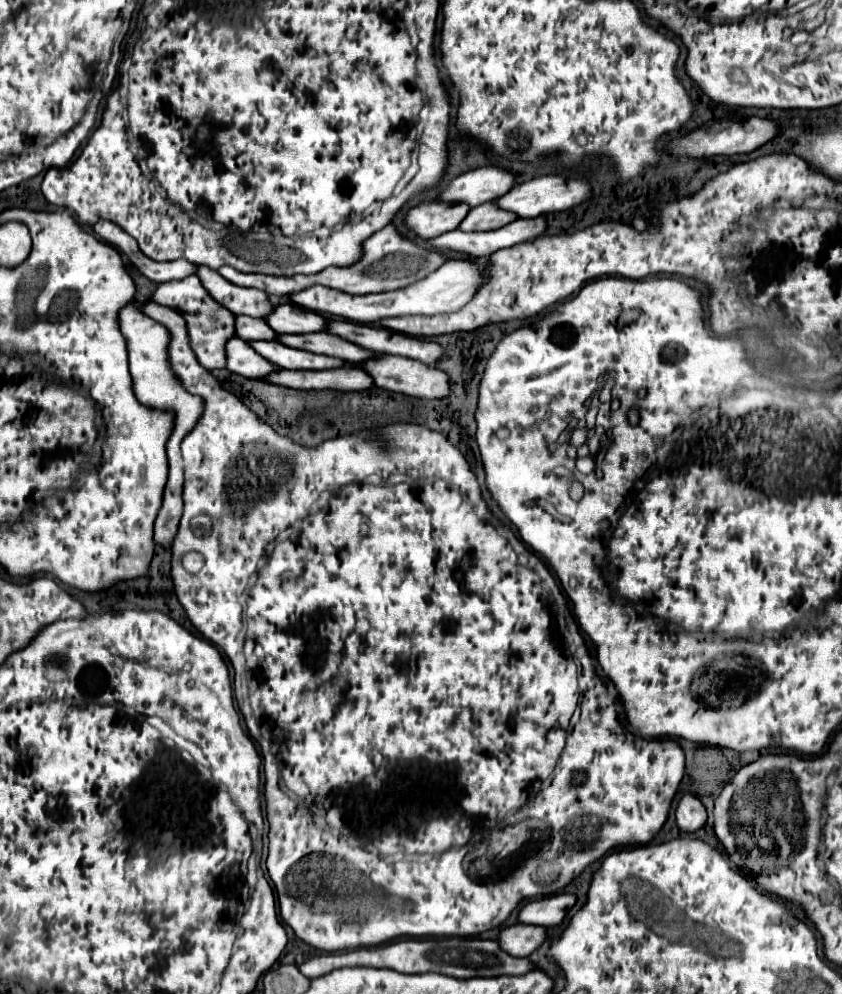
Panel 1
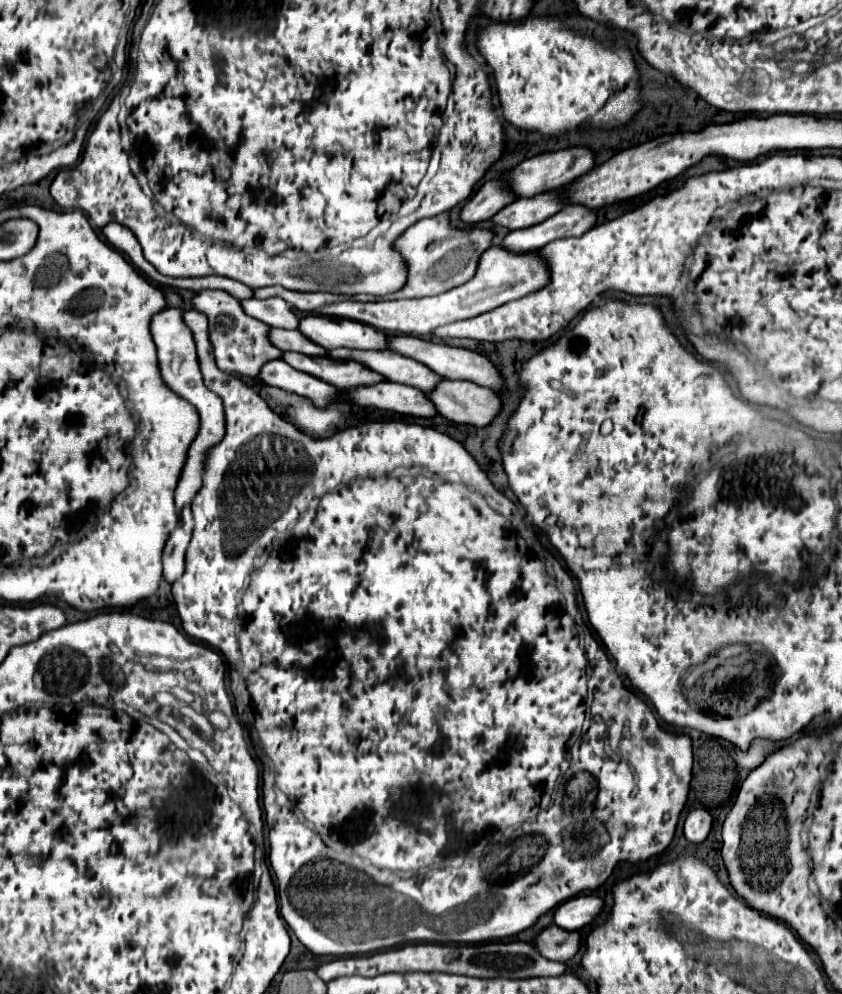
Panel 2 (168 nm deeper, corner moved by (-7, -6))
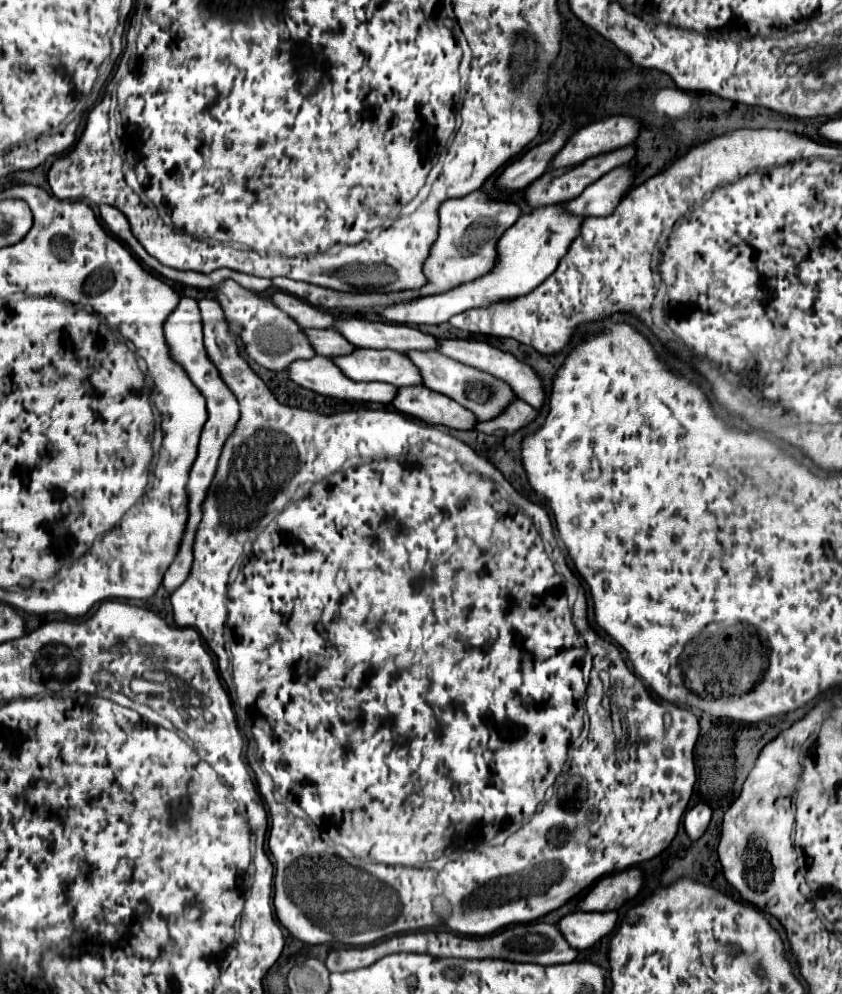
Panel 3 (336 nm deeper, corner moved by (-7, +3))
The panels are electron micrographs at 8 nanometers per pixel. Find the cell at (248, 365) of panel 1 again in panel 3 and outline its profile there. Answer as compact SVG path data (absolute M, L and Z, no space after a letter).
M316 355L308 361L294 361L290 367L288 367L288 377L298 383L300 387L304 389L310 389L310 391L316 391L320 395L326 395L326 397L336 397L336 399L346 399L346 401L368 401L368 403L384 403L384 405L390 405L392 401L392 395L396 395L398 387L392 387L390 383L356 383L356 381L350 381L338 367L336 363L332 363L332 359L328 357L322 357L322 355Z

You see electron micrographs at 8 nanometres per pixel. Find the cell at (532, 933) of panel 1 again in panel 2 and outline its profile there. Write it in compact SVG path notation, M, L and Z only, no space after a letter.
M552 924L536 936L534 946L544 958L566 962L570 956L576 954L580 946L580 932L568 932Z

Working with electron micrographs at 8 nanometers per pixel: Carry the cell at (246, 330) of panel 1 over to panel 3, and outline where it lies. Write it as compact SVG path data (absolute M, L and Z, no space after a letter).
M306 329L306 335L316 353L324 357L340 357L356 349L352 343L348 343L348 339L342 339L342 335L332 329Z

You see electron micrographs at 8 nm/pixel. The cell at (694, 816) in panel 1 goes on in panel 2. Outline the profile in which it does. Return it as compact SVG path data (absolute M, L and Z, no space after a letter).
M696 808L688 814L688 818L684 822L684 836L688 838L688 842L700 844L700 842L706 840L710 828L712 828L710 812L704 810L704 808Z

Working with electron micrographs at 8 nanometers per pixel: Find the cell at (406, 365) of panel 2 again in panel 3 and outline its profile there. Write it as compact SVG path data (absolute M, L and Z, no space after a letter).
M408 351L406 355L420 369L426 387L442 395L448 395L450 399L472 411L478 419L490 419L492 415L500 415L500 411L508 407L508 399L518 399L508 383L498 381L494 375L488 375L480 369L472 369L460 361L454 361L438 351Z

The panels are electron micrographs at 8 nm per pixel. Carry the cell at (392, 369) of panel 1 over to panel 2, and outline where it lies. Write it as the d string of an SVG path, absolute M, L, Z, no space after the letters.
M442 378L426 398L436 406L438 414L452 422L484 428L500 410L500 398L490 390L468 380Z

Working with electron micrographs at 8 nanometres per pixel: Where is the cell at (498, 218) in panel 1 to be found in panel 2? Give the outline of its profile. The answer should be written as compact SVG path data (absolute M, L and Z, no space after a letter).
M546 192L542 196L534 198L520 198L506 208L502 208L496 216L492 216L492 224L504 226L506 230L520 230L534 224L540 224L542 220L550 218L562 208L562 200L556 198L556 192Z

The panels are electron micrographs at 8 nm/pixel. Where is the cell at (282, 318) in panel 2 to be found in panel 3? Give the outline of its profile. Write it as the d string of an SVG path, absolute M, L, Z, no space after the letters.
M276 291L270 295L270 299L274 301L274 305L278 305L282 311L286 311L292 319L296 319L296 323L304 329L330 329L334 323L334 315L330 311L312 307L310 303L284 293L284 291Z

